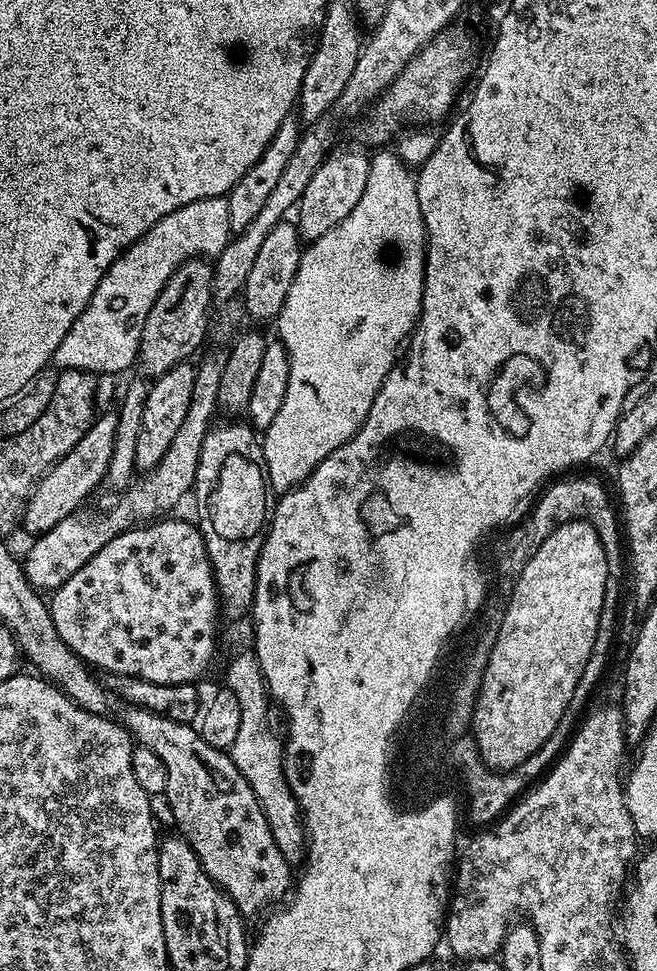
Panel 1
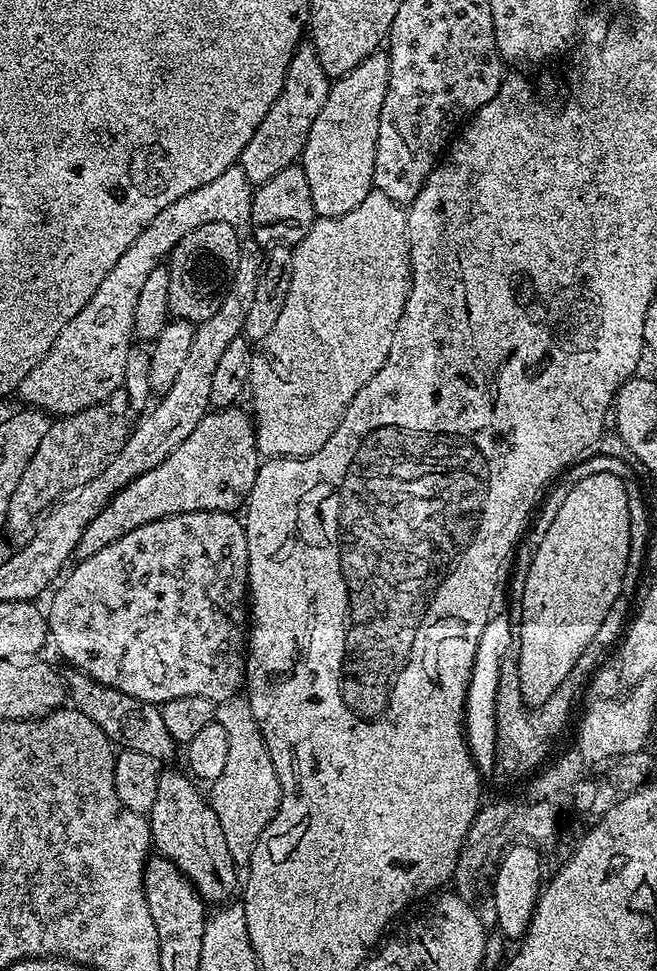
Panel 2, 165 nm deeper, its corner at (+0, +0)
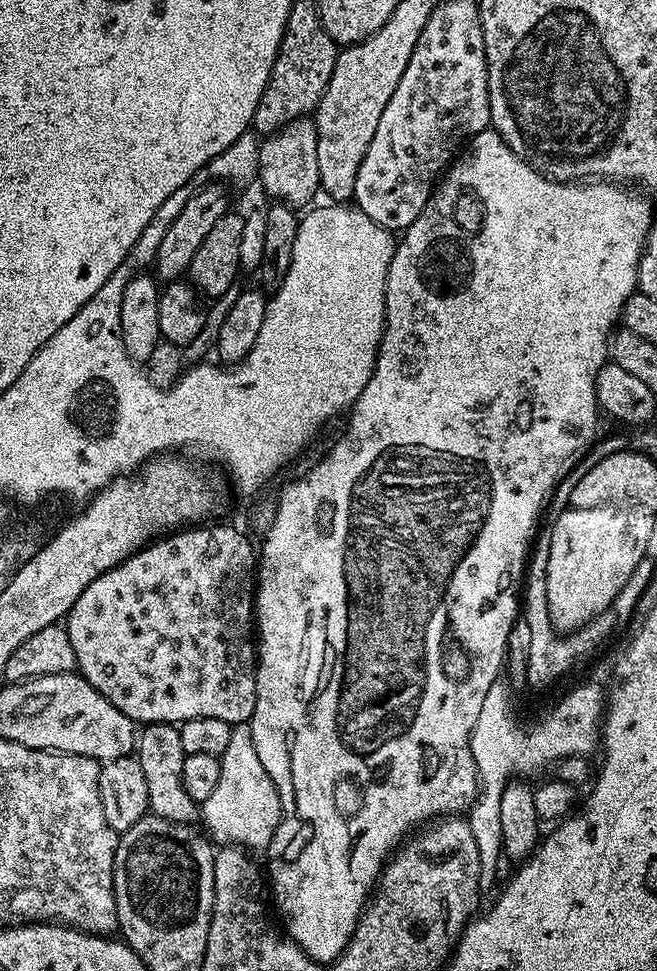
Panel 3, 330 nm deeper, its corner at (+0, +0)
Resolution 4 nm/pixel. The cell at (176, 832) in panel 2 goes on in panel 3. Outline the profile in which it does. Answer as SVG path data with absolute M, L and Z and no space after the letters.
M175 724L143 725L138 732L135 751L146 774L146 794L151 815L161 816L170 822L195 825L198 820L198 802L186 794L186 786L180 777L185 754L179 727Z

